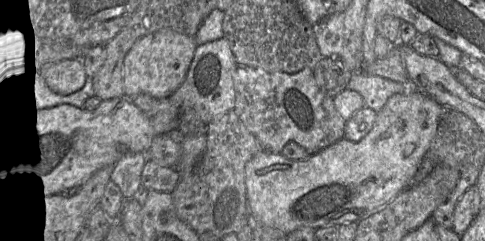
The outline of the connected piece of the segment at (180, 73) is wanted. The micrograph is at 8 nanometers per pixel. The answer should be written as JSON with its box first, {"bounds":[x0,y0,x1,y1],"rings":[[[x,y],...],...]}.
{"bounds":[122,29,196,100],"rings":[[[162,29],[140,38],[124,58],[122,97],[148,94],[162,100],[172,96],[186,79],[196,47],[194,37],[171,29]]]}

